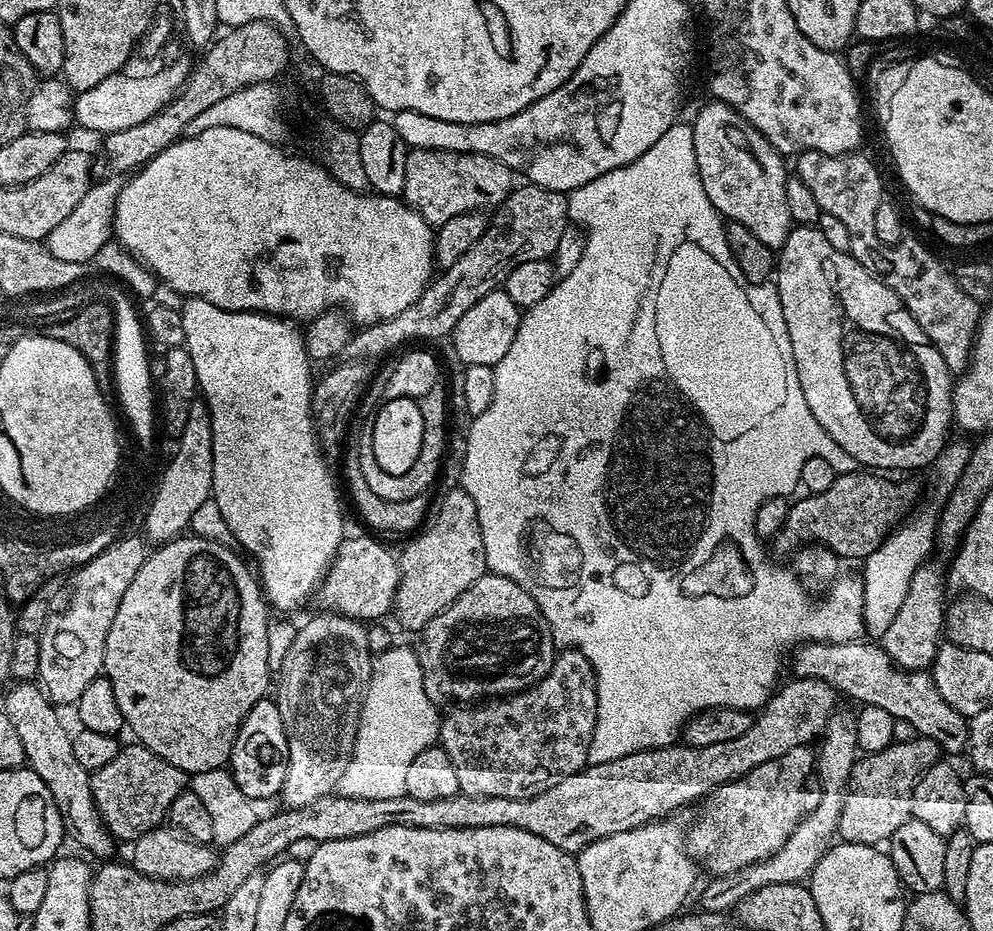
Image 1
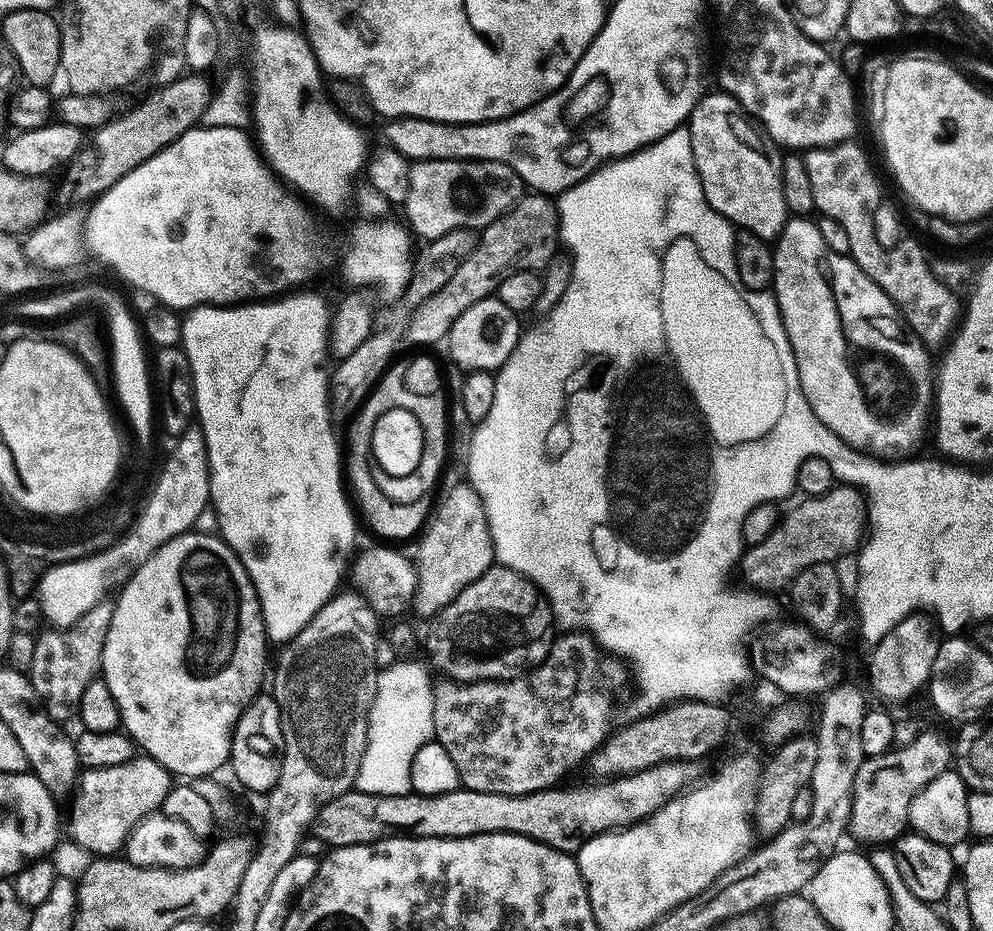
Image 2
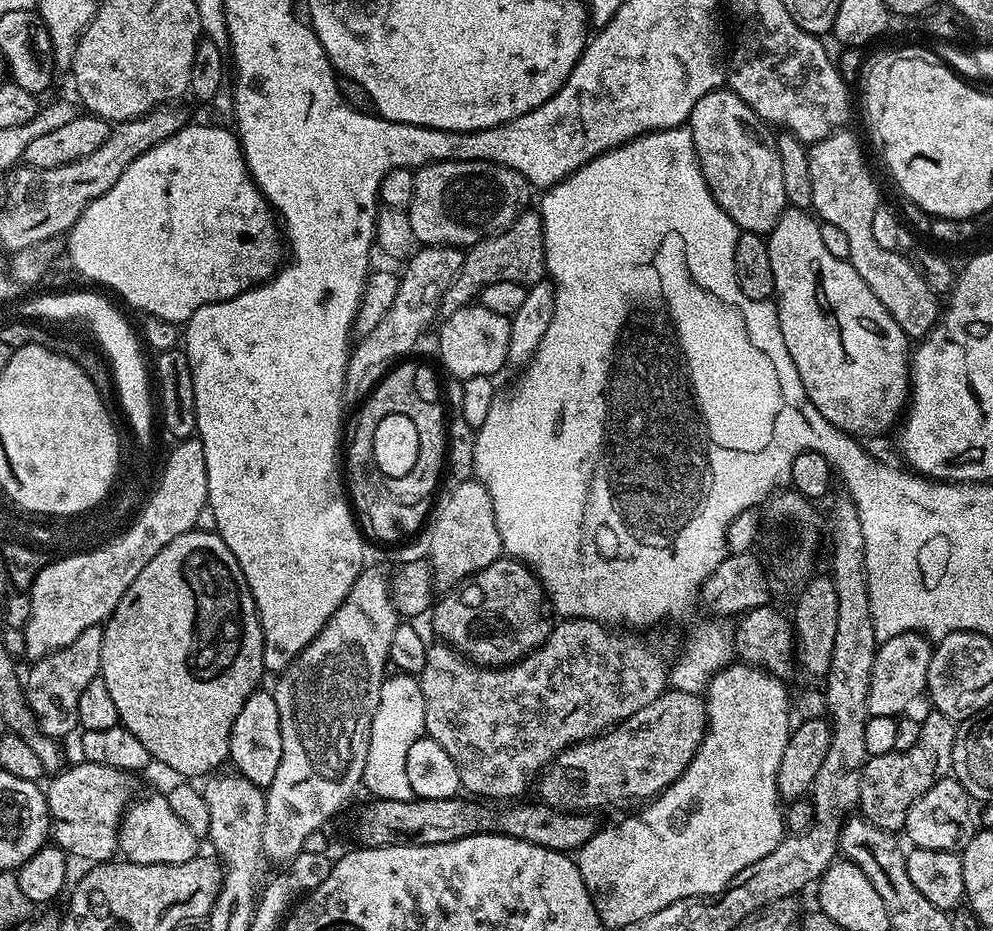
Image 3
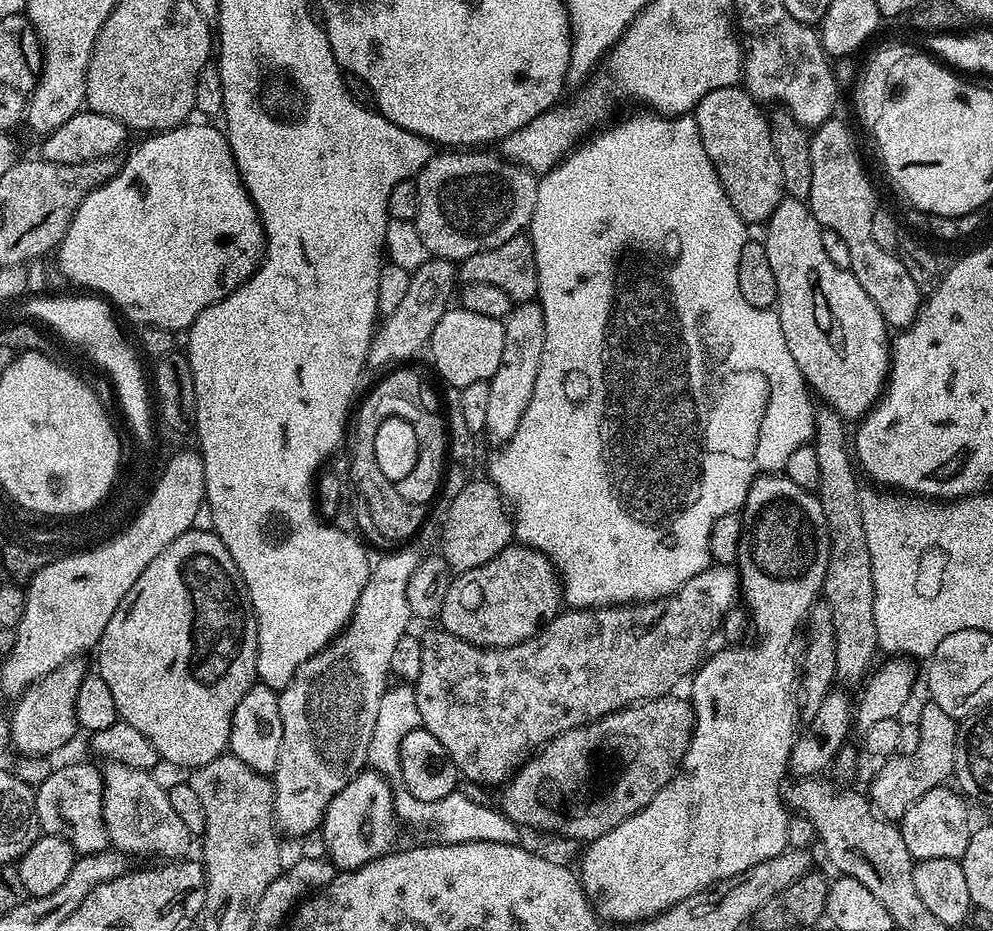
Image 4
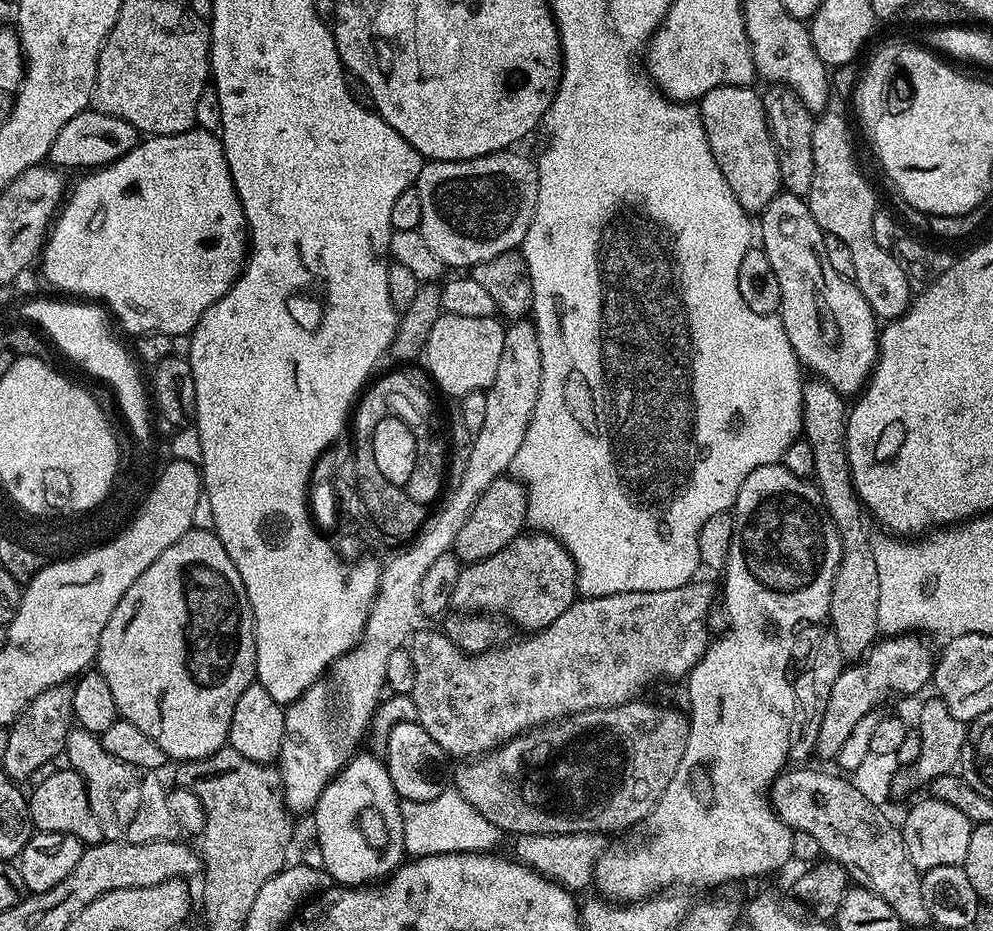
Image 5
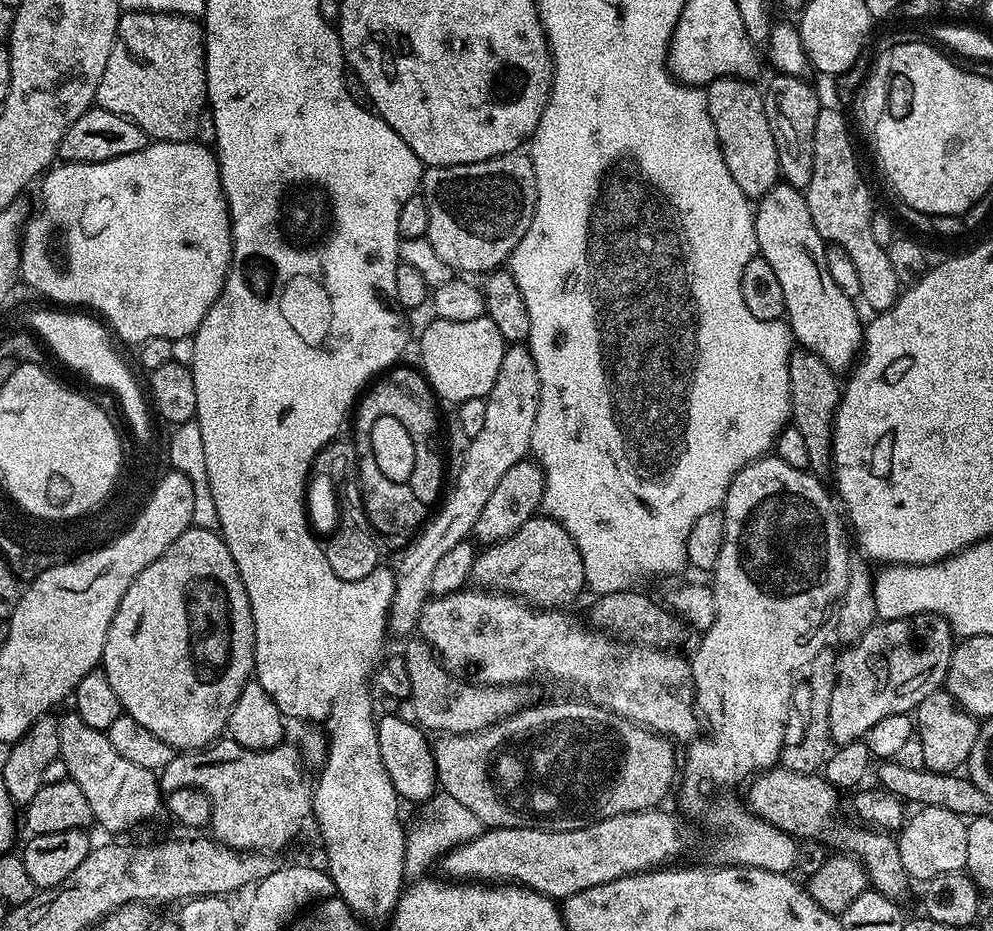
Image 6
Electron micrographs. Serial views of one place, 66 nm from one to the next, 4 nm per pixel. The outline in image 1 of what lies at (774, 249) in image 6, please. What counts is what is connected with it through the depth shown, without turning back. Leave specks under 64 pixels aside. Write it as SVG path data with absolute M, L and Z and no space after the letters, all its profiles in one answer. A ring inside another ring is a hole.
M796 226L786 238L786 242L778 250L778 259L774 264L774 283L776 293L782 302L782 318L786 322L786 330L790 334L790 346L794 354L794 366L798 370L798 382L802 386L802 394L806 394L806 406L810 406L810 414L814 414L816 424L822 426L825 437L833 440L836 448L846 450L857 465L868 470L888 470L884 468L924 468L935 461L941 450L949 443L948 427L953 427L952 390L954 387L953 373L948 371L946 362L942 362L942 354L926 338L922 326L914 322L910 310L874 274L870 274L848 252L839 252L826 242L824 235L816 226Z

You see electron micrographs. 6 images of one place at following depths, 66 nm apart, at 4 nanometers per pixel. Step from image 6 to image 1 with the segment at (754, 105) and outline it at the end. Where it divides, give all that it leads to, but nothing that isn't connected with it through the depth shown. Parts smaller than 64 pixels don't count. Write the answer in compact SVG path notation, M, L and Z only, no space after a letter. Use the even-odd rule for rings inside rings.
M708 102L708 105L691 121L694 134L694 158L698 162L698 174L702 178L702 190L706 190L706 198L716 207L725 221L741 224L758 238L767 248L779 250L792 233L793 222L790 210L786 207L786 182L789 169L784 169L785 157L777 152L776 147L768 141L754 126L742 118L728 104Z

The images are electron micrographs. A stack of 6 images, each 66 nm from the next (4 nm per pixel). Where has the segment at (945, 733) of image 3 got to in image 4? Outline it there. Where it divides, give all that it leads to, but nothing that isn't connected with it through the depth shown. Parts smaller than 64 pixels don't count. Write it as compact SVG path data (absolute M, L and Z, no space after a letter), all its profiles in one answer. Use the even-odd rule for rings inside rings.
M931 702L918 716L921 728L921 741L918 750L909 756L895 755L885 759L880 768L880 773L872 780L872 792L870 791L870 803L877 812L886 820L898 822L930 790L941 787L944 780L953 775L956 766L956 729L958 722L942 710L942 706Z

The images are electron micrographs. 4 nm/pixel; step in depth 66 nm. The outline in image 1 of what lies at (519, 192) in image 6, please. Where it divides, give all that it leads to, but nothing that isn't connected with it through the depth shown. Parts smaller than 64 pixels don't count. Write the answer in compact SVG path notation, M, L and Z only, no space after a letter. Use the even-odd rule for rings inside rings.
M413 148L406 158L403 199L427 224L439 226L458 214L499 208L513 190L512 179L512 169L489 156Z

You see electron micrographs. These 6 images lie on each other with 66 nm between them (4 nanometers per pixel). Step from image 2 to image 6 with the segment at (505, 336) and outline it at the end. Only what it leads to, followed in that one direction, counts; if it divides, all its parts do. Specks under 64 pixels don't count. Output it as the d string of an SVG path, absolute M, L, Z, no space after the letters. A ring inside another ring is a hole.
M491 315L474 318L474 322L429 320L420 336L420 364L424 367L422 376L427 387L449 400L452 406L470 398L485 399L494 386L494 378L498 378L506 347L506 337L494 326Z

